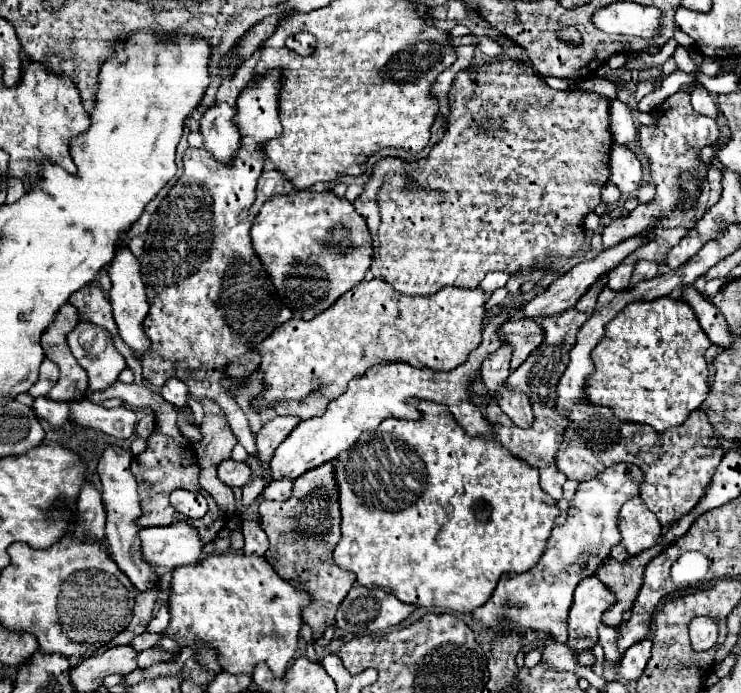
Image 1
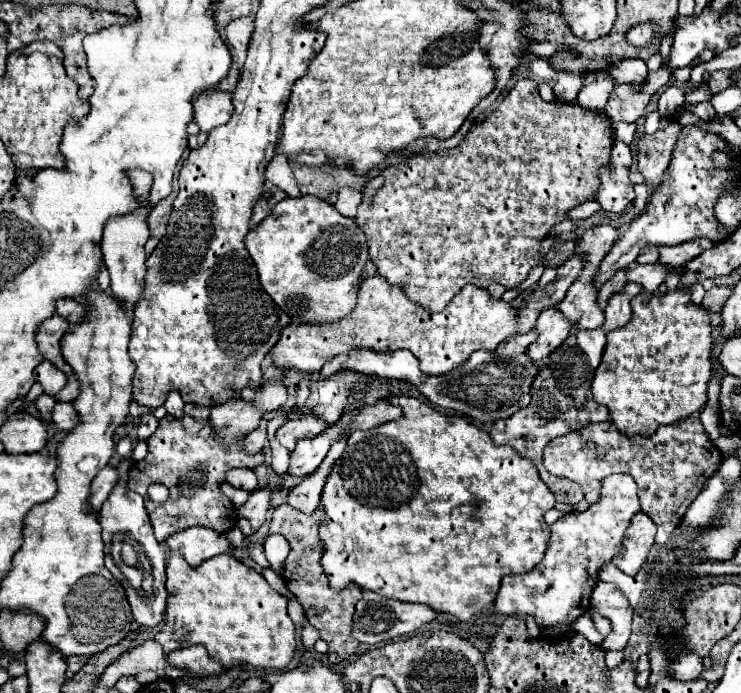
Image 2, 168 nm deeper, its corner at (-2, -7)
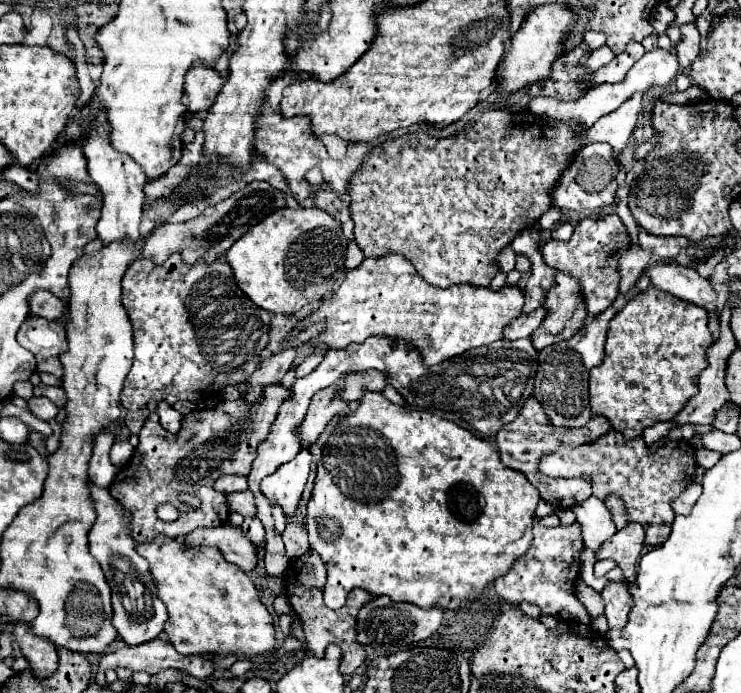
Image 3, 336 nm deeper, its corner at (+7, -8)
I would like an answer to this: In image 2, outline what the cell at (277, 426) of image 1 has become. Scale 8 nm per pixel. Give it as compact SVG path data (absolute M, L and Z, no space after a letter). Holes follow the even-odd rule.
M304 415L300 419L292 419L286 425L282 425L276 433L276 439L288 451L294 451L294 447L300 439L312 439L312 437L320 435L320 431L324 431L326 427L328 425L324 423L324 419L316 419L316 415Z

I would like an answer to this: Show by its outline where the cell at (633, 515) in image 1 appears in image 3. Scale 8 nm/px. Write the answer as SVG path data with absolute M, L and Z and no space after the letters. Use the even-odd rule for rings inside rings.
M629 522L625 528L617 530L609 540L605 540L597 552L597 558L611 558L623 570L627 580L635 578L639 556L645 544L645 530L637 522Z

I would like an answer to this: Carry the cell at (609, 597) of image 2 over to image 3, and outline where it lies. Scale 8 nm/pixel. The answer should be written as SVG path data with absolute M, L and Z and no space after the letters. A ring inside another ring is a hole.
M607 582L601 590L605 602L605 616L609 622L609 630L621 630L627 624L627 614L631 608L631 596L625 584Z

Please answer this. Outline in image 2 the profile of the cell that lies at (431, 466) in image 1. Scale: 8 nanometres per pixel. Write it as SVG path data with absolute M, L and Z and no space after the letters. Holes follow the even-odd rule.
M388 395L388 403L396 405L402 409L402 417L396 421L382 423L380 427L372 427L368 431L354 431L348 439L344 455L334 461L332 471L328 473L324 491L322 491L322 507L324 507L324 521L320 523L320 541L324 545L324 555L322 555L322 567L328 575L328 581L332 589L338 593L350 583L356 583L358 587L366 591L380 593L382 597L394 597L406 603L426 603L432 605L434 611L438 613L452 613L460 621L468 621L472 615L476 615L482 607L492 603L496 599L500 581L508 573L528 573L532 571L544 557L546 543L548 543L548 525L544 523L542 515L554 507L554 495L552 491L544 485L544 481L538 477L536 467L532 461L516 455L512 447L506 445L494 445L490 435L476 425L472 425L468 419L458 417L458 415L442 415L428 403L414 399L414 397L404 397L404 395Z

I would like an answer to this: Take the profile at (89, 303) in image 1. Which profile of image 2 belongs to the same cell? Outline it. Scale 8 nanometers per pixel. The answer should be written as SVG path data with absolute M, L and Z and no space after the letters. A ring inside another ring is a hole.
M62 297L62 299L56 299L56 313L62 315L64 319L68 319L70 323L78 323L84 315L86 315L86 307L76 303L74 299L68 299L68 297Z

